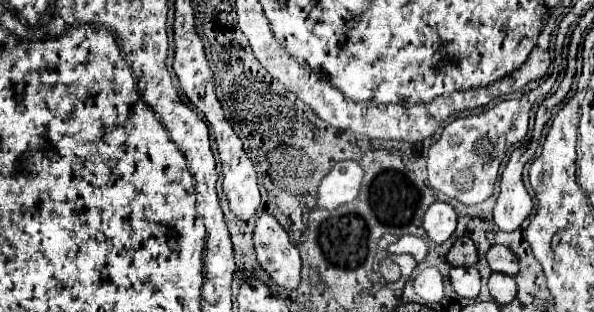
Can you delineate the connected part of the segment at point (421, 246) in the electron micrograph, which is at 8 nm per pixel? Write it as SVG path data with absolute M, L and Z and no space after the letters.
M403 235L397 239L397 243L387 247L389 253L409 253L417 263L421 263L427 255L427 239L415 237L415 235Z

